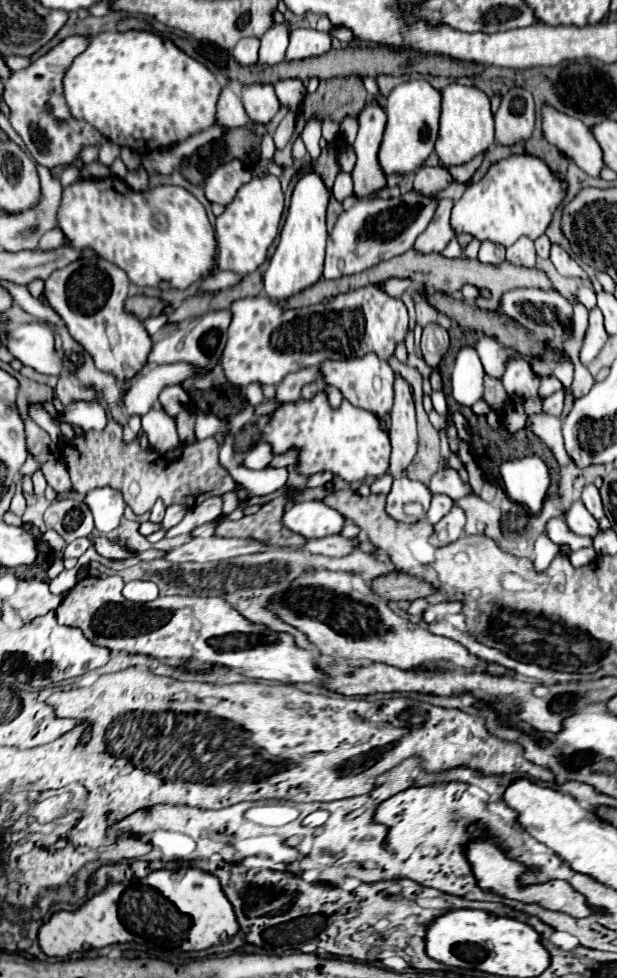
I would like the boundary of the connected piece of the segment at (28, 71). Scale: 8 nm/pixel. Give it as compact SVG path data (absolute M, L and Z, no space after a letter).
M70 36L54 46L48 54L34 60L28 68L18 70L4 80L4 102L10 106L10 124L24 140L30 158L46 168L74 162L82 146L98 146L106 142L106 138L94 126L72 118L62 94L62 76L86 46L88 38Z

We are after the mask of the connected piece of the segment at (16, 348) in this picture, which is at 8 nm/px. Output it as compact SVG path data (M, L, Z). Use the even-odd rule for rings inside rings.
M22 324L10 332L6 332L4 346L8 352L18 358L22 364L32 366L42 374L72 374L74 364L62 356L58 366L58 352L54 350L54 336L48 328L40 324Z

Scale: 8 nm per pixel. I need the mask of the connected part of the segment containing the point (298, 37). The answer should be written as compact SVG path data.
M298 28L290 32L286 60L304 60L312 56L322 56L328 50L330 50L330 36L326 32Z

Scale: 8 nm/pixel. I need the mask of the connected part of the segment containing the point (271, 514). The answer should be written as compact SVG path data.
M274 496L256 514L244 516L238 522L232 522L226 518L214 528L214 536L252 538L264 544L274 544L274 546L304 546L304 542L308 540L300 534L290 532L280 522L286 502L288 502L286 496Z

